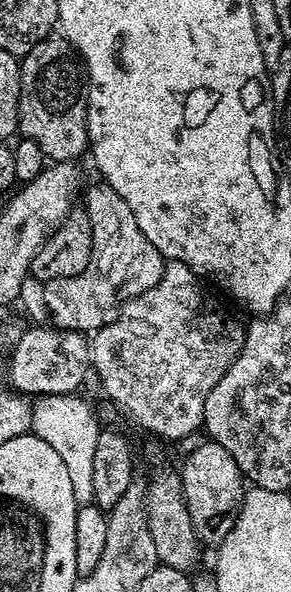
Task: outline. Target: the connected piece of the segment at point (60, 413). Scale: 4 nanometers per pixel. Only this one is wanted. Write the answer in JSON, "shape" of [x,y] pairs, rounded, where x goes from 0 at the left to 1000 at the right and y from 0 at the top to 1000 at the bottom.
{"shape":[[[254,664],[137,669],[110,681],[107,725],[120,736],[162,747],[182,760],[196,762],[223,787],[234,789],[261,851],[282,855],[316,850],[316,777],[347,716],[337,716],[309,686],[278,674],[275,667]]]}

